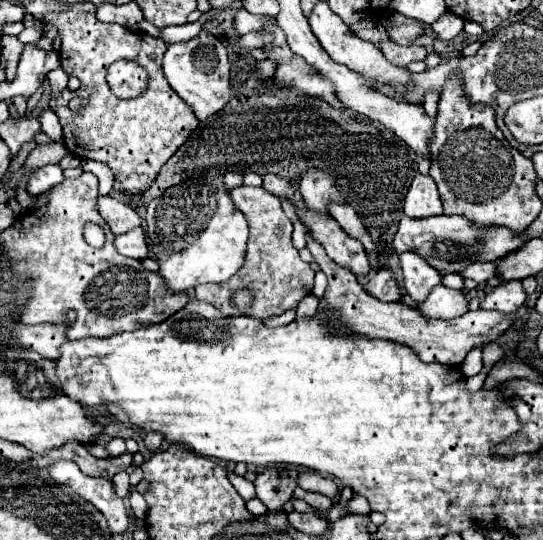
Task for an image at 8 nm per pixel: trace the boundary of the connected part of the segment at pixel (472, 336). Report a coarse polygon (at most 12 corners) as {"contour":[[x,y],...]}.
{"contour":[[306,229],[328,277],[324,301],[348,333],[408,345],[422,361],[460,365],[506,333],[516,313],[426,319],[382,303]]}

